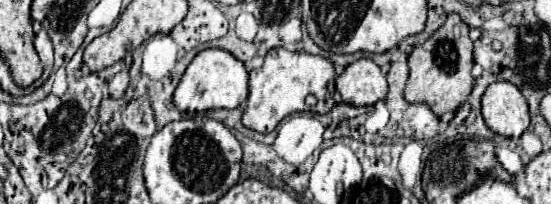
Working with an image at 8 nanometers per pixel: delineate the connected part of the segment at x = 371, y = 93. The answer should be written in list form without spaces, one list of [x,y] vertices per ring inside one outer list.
[[[360,58],[344,68],[336,78],[336,92],[350,106],[370,106],[386,98],[386,74],[368,58]]]

